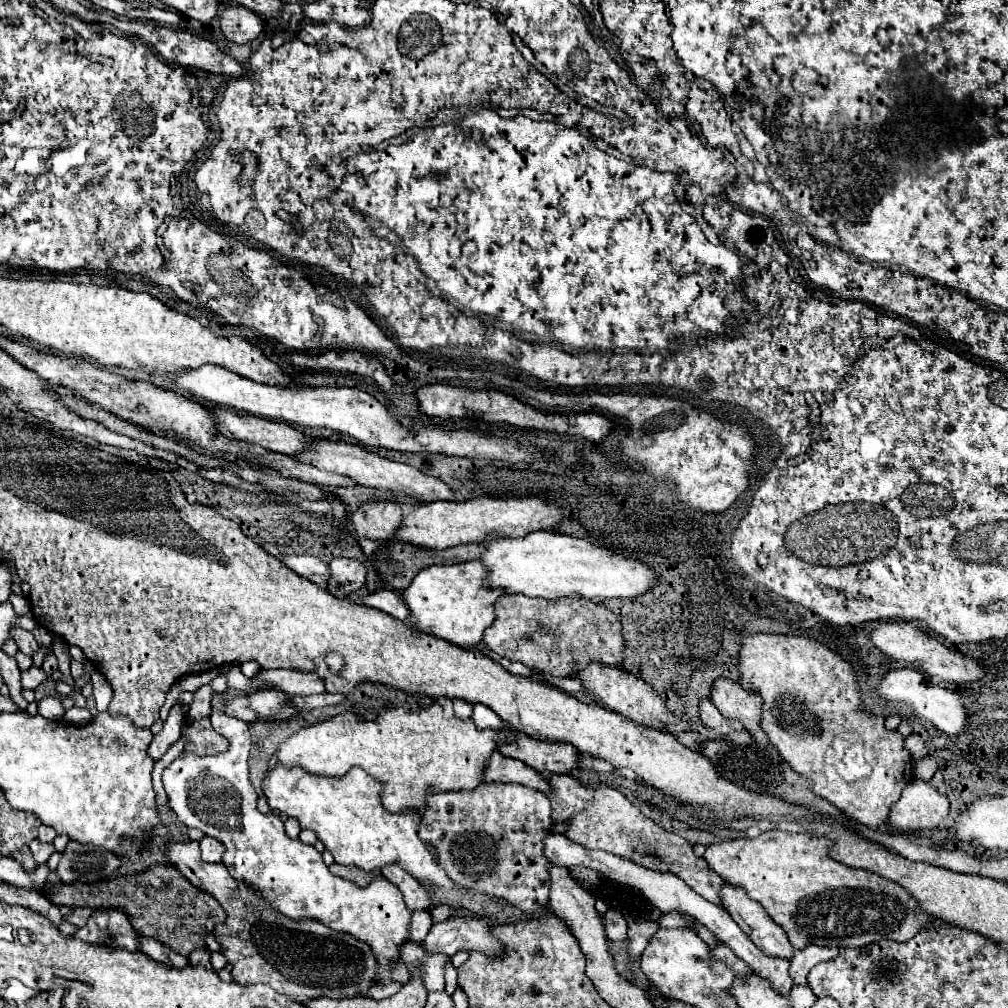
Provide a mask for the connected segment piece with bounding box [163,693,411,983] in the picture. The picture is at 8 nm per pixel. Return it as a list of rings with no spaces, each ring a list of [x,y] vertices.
[[[213,693],[211,695],[211,723],[213,729],[219,731],[229,739],[229,749],[225,753],[213,755],[213,757],[197,757],[197,755],[181,755],[177,757],[165,771],[163,771],[163,787],[169,799],[169,807],[177,813],[179,821],[187,825],[189,829],[199,829],[209,837],[215,837],[225,845],[223,853],[223,865],[235,879],[243,879],[251,887],[255,887],[265,899],[271,901],[271,905],[281,913],[291,919],[303,919],[311,917],[321,921],[323,925],[335,929],[335,931],[345,931],[355,935],[357,939],[369,943],[379,959],[379,971],[377,971],[377,983],[387,983],[389,979],[385,977],[389,971],[389,963],[399,955],[397,945],[407,941],[407,927],[411,921],[411,911],[403,903],[401,891],[389,883],[385,877],[375,877],[373,883],[381,887],[381,897],[373,893],[373,883],[365,889],[357,887],[355,883],[331,875],[331,871],[325,865],[322,854],[313,847],[305,845],[299,839],[289,839],[283,829],[283,821],[277,815],[263,815],[257,809],[257,793],[249,781],[249,767],[247,767],[247,757],[251,749],[251,735],[247,723],[233,719],[221,711],[223,707],[223,695]]]

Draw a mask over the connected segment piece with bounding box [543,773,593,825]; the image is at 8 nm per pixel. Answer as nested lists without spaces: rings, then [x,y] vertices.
[[[543,773],[543,777],[551,785],[551,819],[553,825],[563,823],[567,817],[575,815],[583,809],[583,805],[593,799],[593,789],[583,787],[575,777],[557,775],[557,773]]]

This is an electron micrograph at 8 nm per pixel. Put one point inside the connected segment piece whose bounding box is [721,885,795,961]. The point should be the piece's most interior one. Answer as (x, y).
(770, 938)

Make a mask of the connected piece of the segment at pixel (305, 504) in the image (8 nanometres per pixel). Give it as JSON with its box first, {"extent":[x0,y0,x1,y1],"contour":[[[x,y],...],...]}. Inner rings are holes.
{"extent":[299,501,331,513],"contour":[[[301,501],[299,503],[305,511],[313,511],[313,513],[329,513],[331,507],[327,501]]]}

